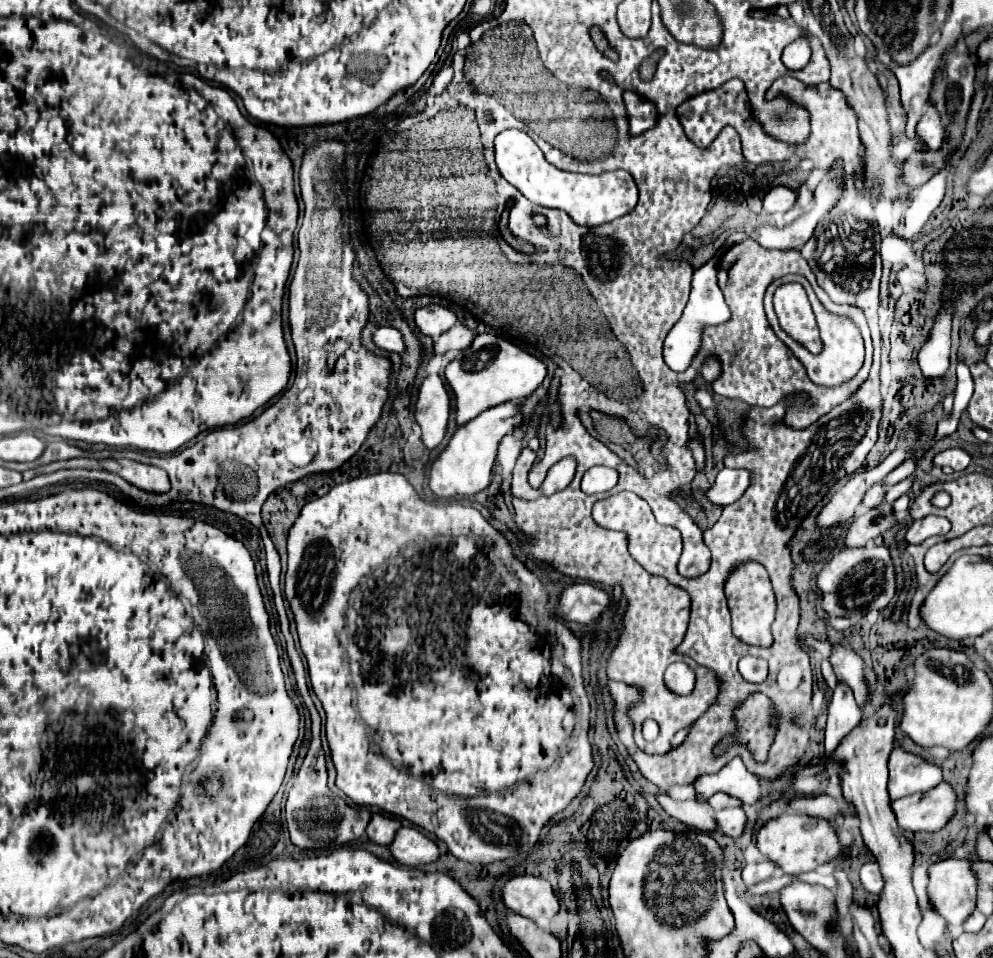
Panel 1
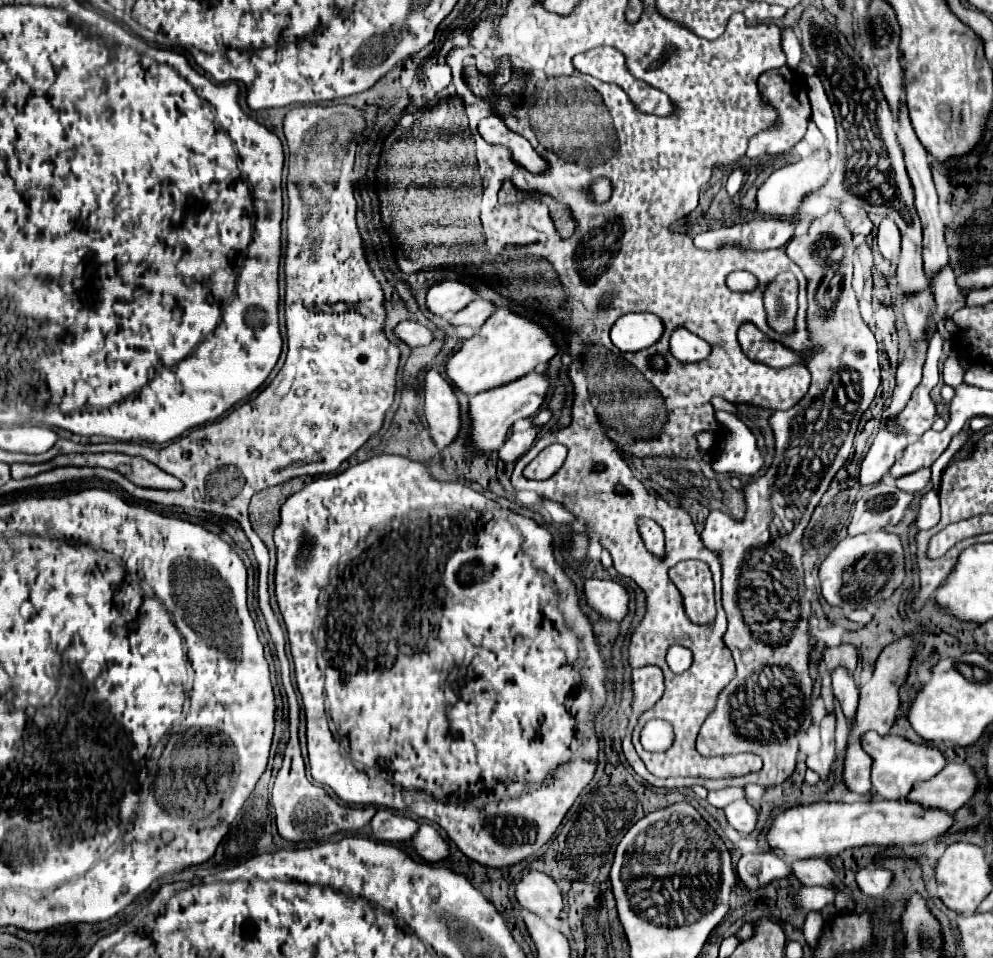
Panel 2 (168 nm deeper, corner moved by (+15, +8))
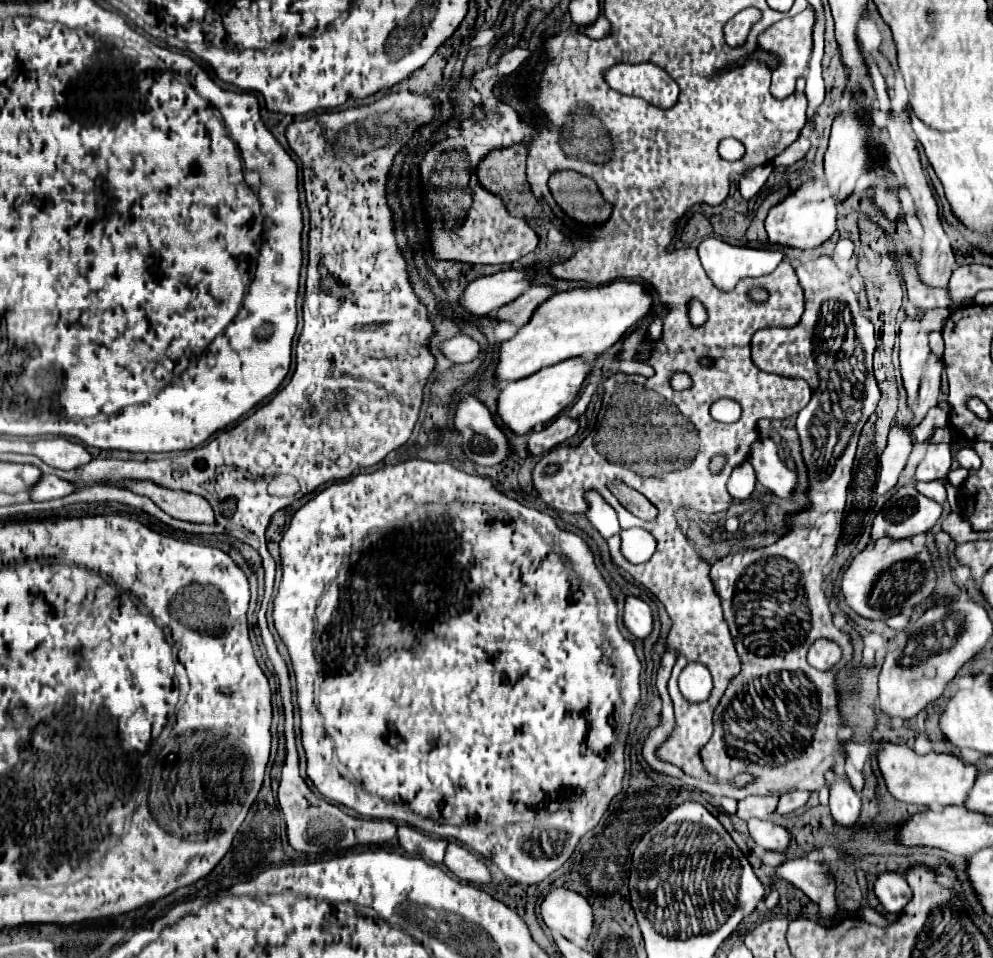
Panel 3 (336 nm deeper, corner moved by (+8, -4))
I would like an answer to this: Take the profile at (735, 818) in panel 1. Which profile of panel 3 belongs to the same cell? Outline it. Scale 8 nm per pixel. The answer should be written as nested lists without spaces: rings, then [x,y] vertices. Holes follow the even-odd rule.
[[[752,818],[752,820],[748,820],[748,832],[750,832],[752,840],[756,842],[756,846],[766,848],[766,850],[780,850],[790,840],[788,830],[784,826],[774,824],[772,820]]]

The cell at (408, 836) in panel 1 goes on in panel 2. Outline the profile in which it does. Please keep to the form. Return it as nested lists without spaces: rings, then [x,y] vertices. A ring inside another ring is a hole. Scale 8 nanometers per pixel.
[[[421,824],[417,836],[413,838],[413,848],[427,862],[443,862],[449,856],[449,844],[431,824]]]

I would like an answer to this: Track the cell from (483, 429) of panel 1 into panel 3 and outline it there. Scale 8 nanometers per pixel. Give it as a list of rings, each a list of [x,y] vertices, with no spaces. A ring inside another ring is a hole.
[[[572,358],[566,362],[554,364],[554,366],[542,368],[540,372],[536,372],[524,380],[506,384],[498,396],[498,410],[496,410],[498,418],[514,434],[518,434],[518,436],[528,434],[536,424],[546,424],[546,422],[554,420],[562,410],[566,410],[576,400],[576,394],[590,370],[592,370],[592,362]]]

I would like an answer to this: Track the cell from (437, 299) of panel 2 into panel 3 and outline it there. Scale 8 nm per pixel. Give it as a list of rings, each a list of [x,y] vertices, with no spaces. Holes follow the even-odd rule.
[[[506,270],[494,276],[484,276],[468,284],[460,296],[460,306],[474,316],[488,316],[500,306],[518,298],[524,290],[530,288],[532,272]]]

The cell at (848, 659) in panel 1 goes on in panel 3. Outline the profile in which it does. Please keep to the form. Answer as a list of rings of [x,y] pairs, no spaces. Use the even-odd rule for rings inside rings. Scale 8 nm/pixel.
[[[876,740],[876,760],[880,774],[884,778],[884,784],[888,792],[906,804],[922,804],[928,808],[944,808],[944,806],[962,806],[968,788],[972,788],[974,778],[976,778],[976,768],[964,764],[960,758],[950,756],[950,754],[916,754],[908,746],[892,744],[886,740]]]

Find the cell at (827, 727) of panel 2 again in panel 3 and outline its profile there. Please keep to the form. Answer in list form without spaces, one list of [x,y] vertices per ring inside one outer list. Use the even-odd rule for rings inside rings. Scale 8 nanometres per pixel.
[[[836,780],[830,786],[830,810],[838,824],[850,826],[860,814],[860,796],[846,780]]]

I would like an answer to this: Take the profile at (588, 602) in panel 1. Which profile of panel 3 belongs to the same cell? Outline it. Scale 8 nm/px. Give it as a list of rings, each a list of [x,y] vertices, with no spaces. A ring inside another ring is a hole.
[[[626,596],[624,600],[624,614],[622,614],[624,626],[636,636],[636,638],[646,638],[652,630],[652,612],[650,606],[636,598],[636,596]]]

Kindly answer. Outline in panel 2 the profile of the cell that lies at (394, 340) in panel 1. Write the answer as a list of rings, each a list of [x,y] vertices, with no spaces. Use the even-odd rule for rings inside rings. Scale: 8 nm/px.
[[[409,320],[401,322],[395,328],[395,336],[409,346],[427,346],[433,340],[433,332],[427,326],[419,322],[409,322]]]

